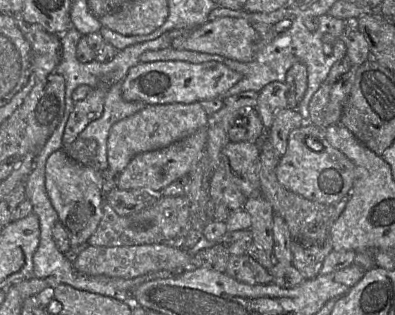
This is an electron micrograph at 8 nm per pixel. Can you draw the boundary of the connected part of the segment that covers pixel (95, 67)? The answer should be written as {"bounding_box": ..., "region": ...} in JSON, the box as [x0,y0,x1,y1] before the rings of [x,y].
{"bounding_box":[55,26,171,114],"region":[[[71,26],[69,30],[61,36],[61,55],[59,63],[55,68],[55,72],[62,75],[65,80],[66,113],[69,114],[73,111],[75,104],[72,95],[78,86],[88,85],[92,88],[111,87],[114,83],[122,81],[132,66],[140,63],[139,57],[142,53],[145,51],[160,50],[171,46],[171,40],[168,37],[168,32],[165,32],[154,40],[134,44],[117,51],[114,57],[108,62],[100,63],[96,60],[92,60],[88,63],[81,63],[76,58],[76,45],[78,44],[80,36],[81,34],[79,31],[73,26]]]}

